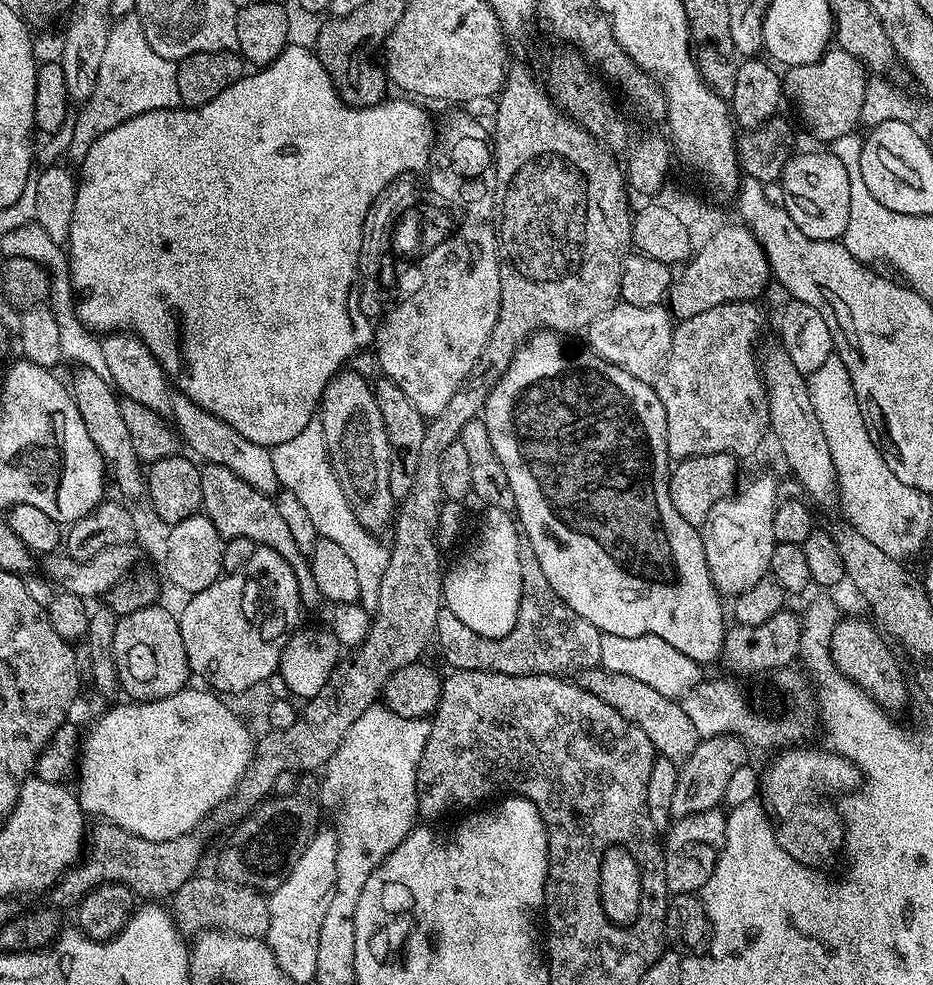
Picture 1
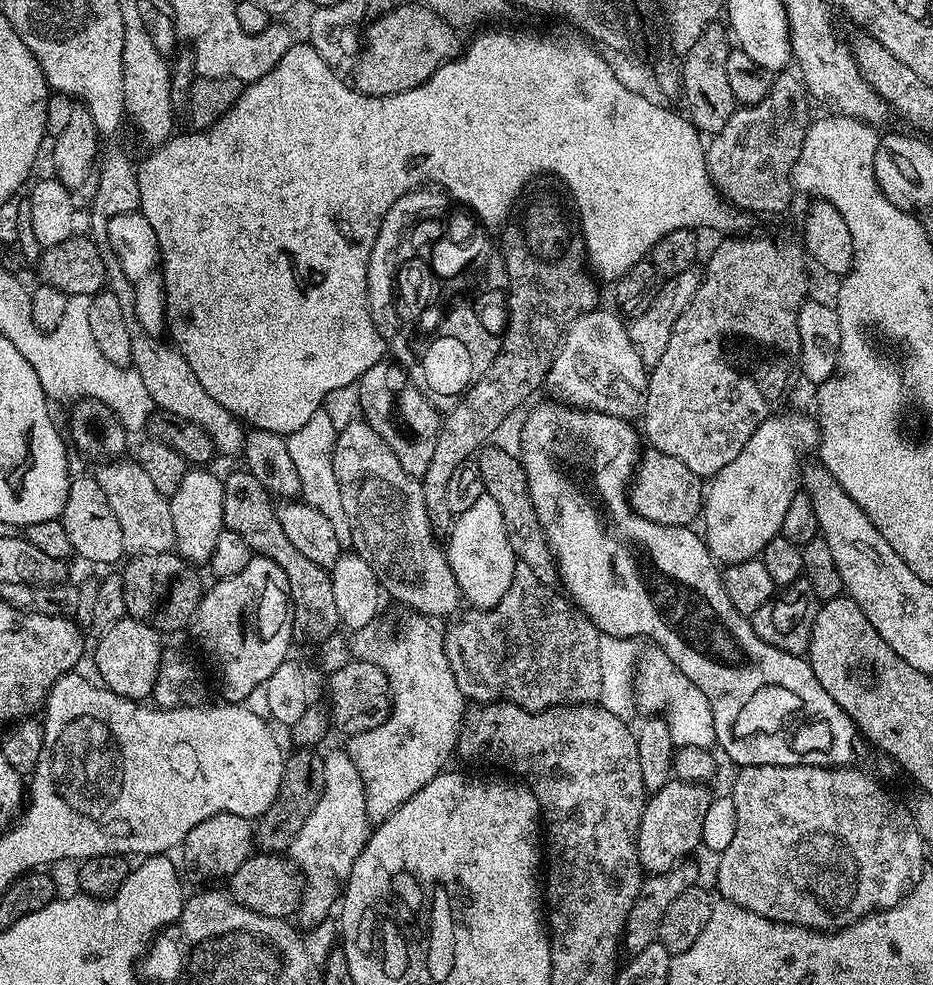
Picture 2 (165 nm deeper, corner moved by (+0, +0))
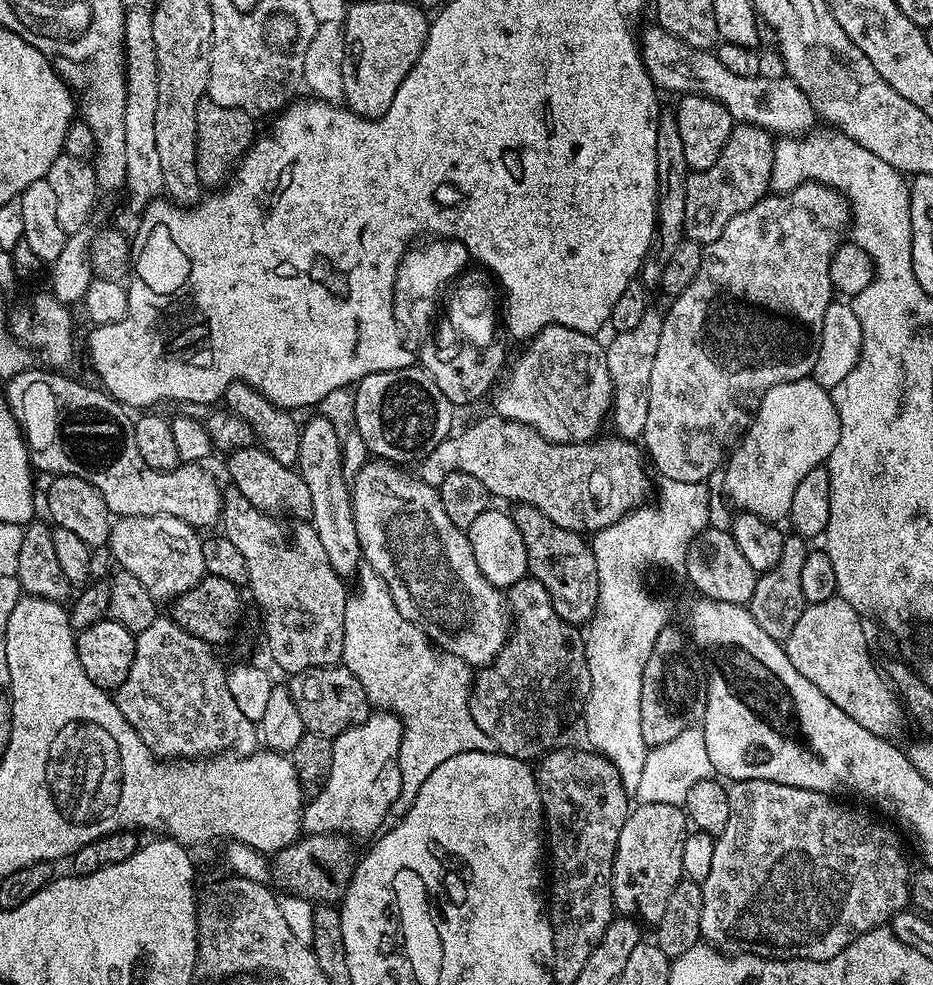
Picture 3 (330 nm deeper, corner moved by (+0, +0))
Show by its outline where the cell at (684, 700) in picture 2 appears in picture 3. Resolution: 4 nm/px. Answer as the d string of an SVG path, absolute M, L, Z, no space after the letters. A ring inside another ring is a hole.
M697 726L682 730L674 742L666 742L657 748L649 748L646 762L643 763L642 779L634 793L635 799L642 804L683 805L684 799L696 782L710 779L714 769L710 754L706 750L706 738L703 727Z

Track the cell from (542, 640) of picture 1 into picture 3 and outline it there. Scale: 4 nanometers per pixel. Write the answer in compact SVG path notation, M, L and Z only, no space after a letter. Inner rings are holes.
M530 574L524 576L506 590L506 603L510 613L508 640L492 663L483 665L473 675L468 705L474 722L478 722L478 730L490 738L495 751L532 762L543 757L557 743L555 740L559 738L564 723L583 709L584 699L590 694L590 670L584 653L584 636L576 633L579 632L577 625L567 624L557 614L542 582Z

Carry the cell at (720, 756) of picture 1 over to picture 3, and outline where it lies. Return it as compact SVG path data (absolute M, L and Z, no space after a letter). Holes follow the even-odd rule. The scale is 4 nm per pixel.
M637 803L631 809L622 826L622 834L618 834L614 866L612 867L612 906L621 917L635 918L645 925L654 926L662 918L666 910L666 901L674 886L685 879L682 864L683 844L690 833L690 823L683 807L675 804L642 804Z

